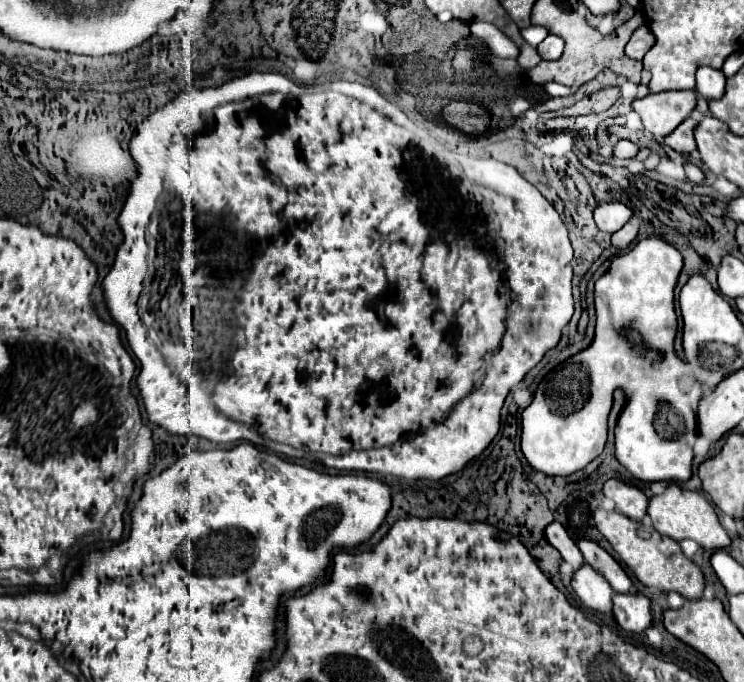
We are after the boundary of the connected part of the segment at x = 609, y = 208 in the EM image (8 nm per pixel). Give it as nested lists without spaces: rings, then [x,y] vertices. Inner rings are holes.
[[[618,201],[598,205],[598,209],[594,211],[598,229],[604,233],[610,233],[610,235],[616,233],[620,227],[624,227],[630,221],[630,217],[632,217],[632,211]]]

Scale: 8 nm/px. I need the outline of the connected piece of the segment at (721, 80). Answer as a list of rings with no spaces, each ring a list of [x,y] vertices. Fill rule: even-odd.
[[[700,67],[696,73],[696,89],[704,99],[722,99],[726,89],[726,77],[712,67]]]

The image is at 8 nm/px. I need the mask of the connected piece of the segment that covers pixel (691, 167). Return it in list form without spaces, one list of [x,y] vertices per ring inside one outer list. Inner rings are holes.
[[[686,161],[686,165],[684,165],[684,171],[689,181],[693,183],[699,184],[705,178],[705,175],[701,169],[688,161]]]

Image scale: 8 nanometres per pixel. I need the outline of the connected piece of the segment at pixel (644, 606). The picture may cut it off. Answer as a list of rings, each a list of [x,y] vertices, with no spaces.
[[[614,593],[614,617],[624,631],[642,633],[652,623],[650,597],[638,593]]]

